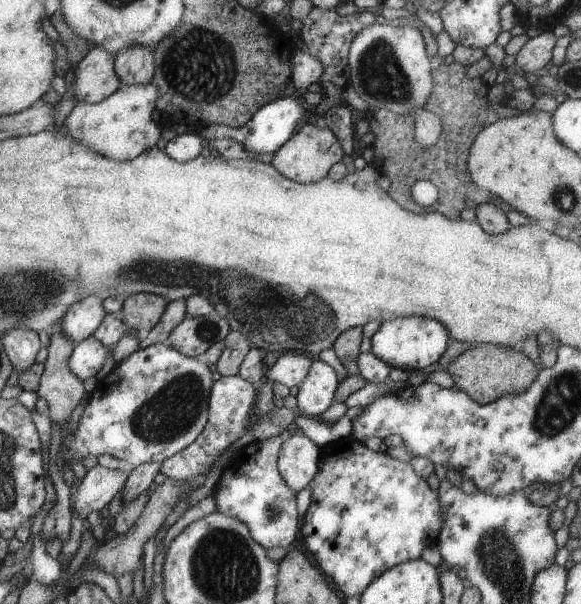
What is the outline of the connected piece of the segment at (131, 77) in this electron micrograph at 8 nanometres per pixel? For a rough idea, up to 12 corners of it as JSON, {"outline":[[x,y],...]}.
{"outline":[[133,45],[113,55],[121,85],[148,84],[153,50]]}

